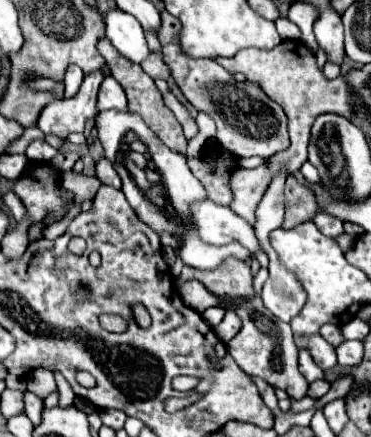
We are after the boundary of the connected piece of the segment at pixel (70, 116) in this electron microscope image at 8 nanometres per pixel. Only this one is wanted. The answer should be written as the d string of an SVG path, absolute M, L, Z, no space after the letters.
M101 68L93 70L93 74L85 74L75 98L49 102L45 110L41 110L37 126L45 134L55 134L59 138L67 138L71 132L83 132L87 118L97 114L97 92L103 78L105 74Z

